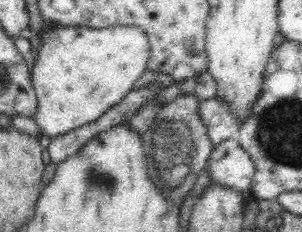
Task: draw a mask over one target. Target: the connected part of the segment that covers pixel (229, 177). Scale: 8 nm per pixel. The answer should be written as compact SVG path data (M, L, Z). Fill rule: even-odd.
M237 137L225 139L214 146L210 152L208 168L213 181L250 195L255 165Z

